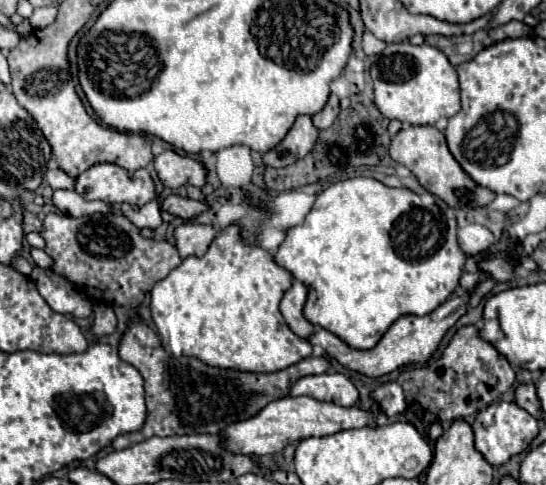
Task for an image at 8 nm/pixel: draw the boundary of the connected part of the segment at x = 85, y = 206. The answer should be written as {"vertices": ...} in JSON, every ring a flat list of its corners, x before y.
{"vertices":[[55,191,53,193,53,205,69,217,83,217,83,215,91,215,91,213,107,213,109,211,109,203,105,201,87,201,83,197,79,197,75,191]]}

